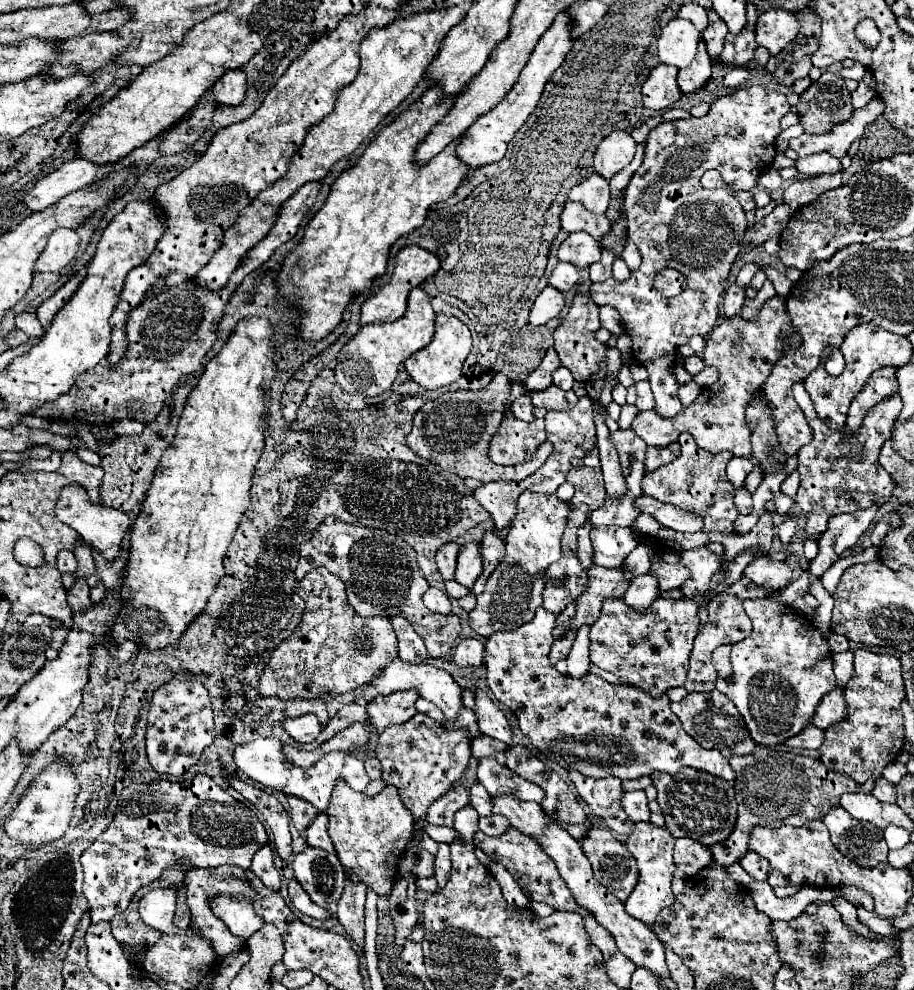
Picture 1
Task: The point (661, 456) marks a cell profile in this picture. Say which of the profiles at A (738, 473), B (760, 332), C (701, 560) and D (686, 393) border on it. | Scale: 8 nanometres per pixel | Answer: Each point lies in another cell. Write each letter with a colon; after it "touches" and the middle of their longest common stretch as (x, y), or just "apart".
A: apart
B: touches (663, 446)
C: apart
D: apart

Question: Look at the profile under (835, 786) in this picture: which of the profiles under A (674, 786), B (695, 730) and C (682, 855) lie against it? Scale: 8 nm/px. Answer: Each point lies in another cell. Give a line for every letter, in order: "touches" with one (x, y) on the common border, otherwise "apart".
A: touches (736, 818)
B: touches (742, 755)
C: touches (711, 854)

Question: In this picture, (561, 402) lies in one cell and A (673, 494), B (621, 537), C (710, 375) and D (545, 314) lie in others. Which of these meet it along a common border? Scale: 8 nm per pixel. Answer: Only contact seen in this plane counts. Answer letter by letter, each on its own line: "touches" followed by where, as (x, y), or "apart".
A: apart
B: apart
C: apart
D: apart

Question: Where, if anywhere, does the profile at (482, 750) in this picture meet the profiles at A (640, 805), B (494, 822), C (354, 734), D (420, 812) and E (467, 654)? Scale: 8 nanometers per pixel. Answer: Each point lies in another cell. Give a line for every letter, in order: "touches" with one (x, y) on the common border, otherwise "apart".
A: apart
B: apart
C: apart
D: touches (470, 747)
E: apart

